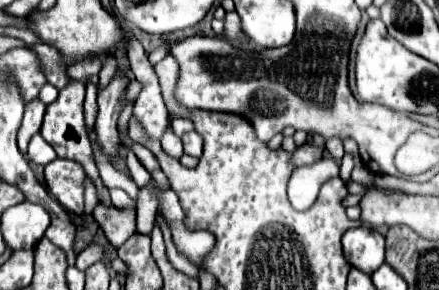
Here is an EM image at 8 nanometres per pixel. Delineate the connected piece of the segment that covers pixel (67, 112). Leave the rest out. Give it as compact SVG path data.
M69 80L69 84L59 90L57 100L47 106L47 112L45 112L45 118L43 118L43 126L41 126L41 136L53 146L53 150L57 152L59 158L71 158L71 160L81 162L85 172L87 172L87 176L93 180L93 184L97 188L99 202L103 206L107 206L107 208L113 208L111 198L109 198L109 190L101 182L101 176L99 176L99 170L97 170L97 164L95 164L95 158L93 158L93 148L91 148L91 142L87 138L87 132L85 132L83 100L85 100L85 84L77 82L77 80Z

